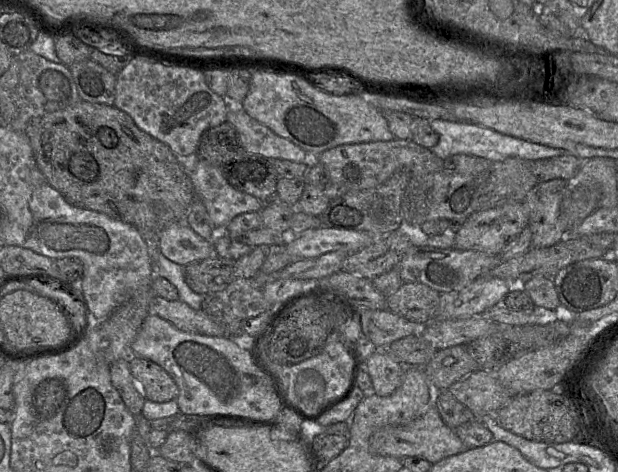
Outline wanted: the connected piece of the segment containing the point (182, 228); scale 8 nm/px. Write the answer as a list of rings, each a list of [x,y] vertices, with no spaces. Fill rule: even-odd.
[[[185,222],[173,223],[160,231],[158,245],[159,251],[167,259],[183,267],[195,261],[219,257],[212,241],[198,236]]]

